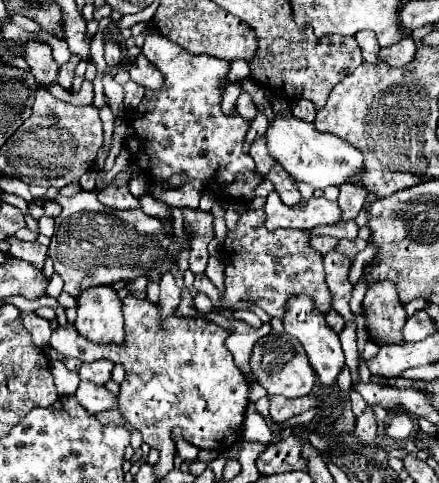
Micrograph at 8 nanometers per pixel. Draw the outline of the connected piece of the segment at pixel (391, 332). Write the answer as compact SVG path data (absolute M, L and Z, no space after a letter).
M375 281L375 283L371 283L369 289L367 289L367 295L363 299L363 309L367 313L367 325L369 325L371 333L375 333L377 339L383 339L383 343L377 343L377 345L399 343L401 341L401 331L399 329L405 325L407 313L405 313L405 307L399 301L395 283L391 283L391 281Z

